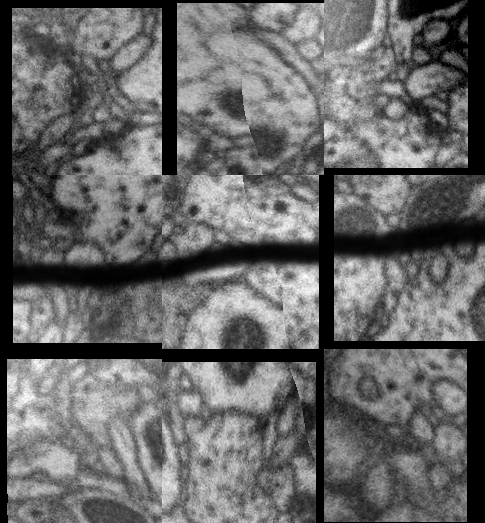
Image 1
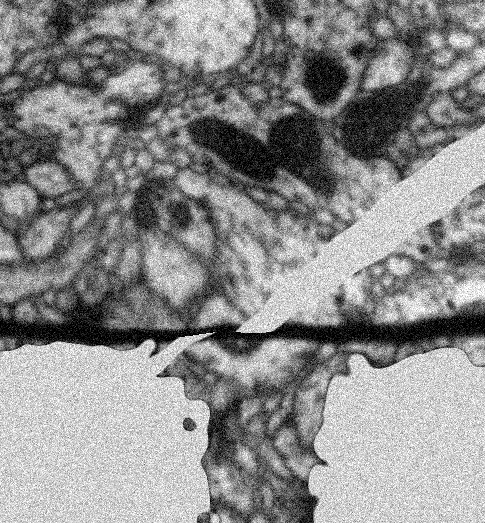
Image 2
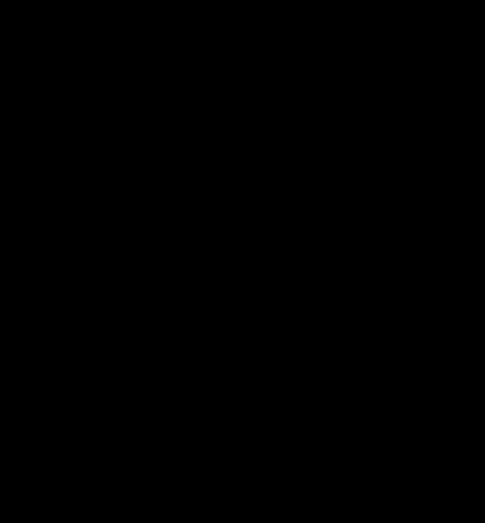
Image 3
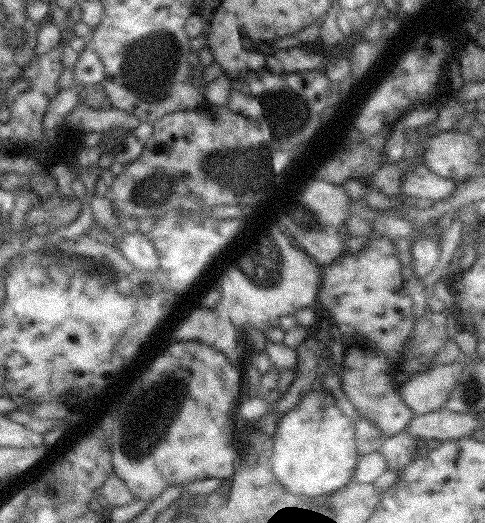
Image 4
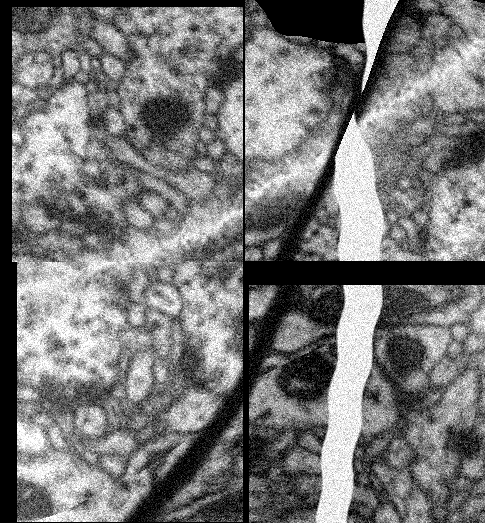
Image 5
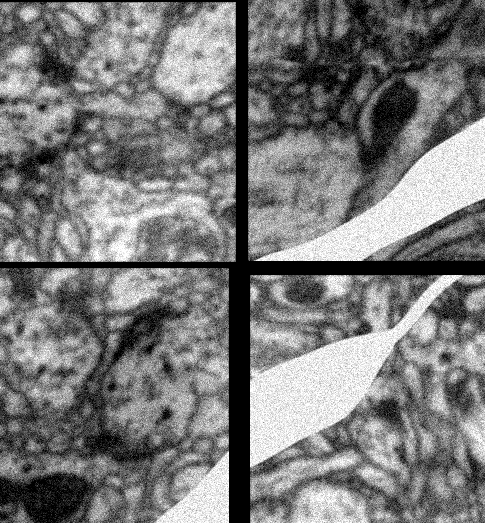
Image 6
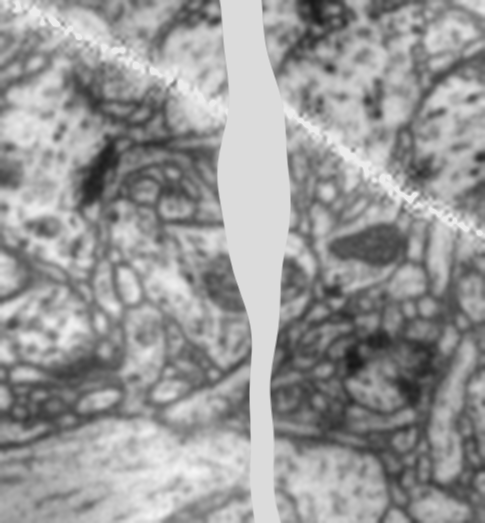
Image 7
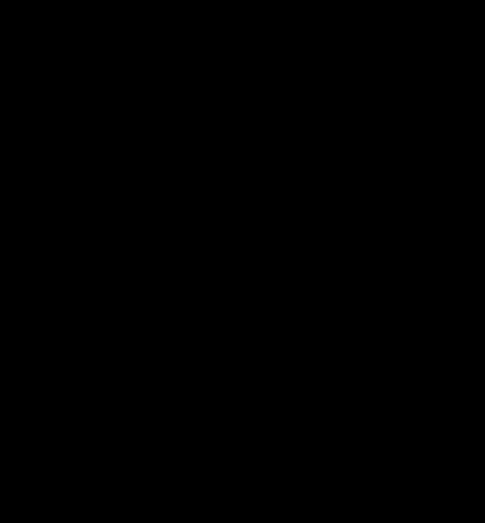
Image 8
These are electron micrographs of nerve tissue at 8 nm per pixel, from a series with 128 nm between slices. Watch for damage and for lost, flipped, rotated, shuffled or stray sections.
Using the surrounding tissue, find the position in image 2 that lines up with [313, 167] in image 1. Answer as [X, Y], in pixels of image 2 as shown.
[254, 70]

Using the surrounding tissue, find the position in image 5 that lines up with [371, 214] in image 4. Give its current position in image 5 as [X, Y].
[462, 356]

